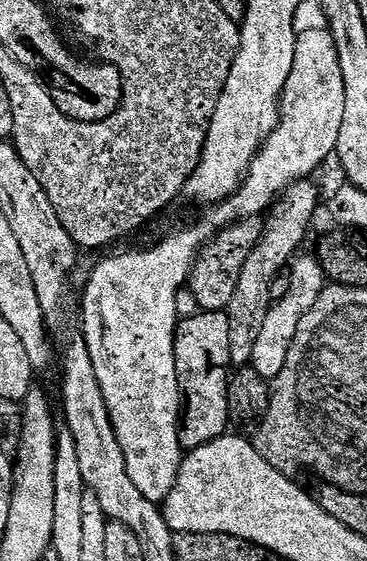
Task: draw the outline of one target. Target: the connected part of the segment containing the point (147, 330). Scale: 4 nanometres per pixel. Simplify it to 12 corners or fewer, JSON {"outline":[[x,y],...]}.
{"outline":[[328,26],[297,36],[279,125],[197,223],[90,273],[87,353],[135,489],[179,477],[177,298],[223,228],[337,150]]}

